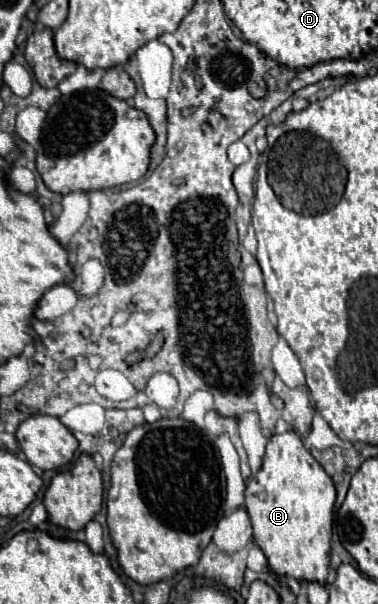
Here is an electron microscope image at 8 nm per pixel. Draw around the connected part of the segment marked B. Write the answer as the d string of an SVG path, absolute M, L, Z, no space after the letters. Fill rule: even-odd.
M297 431L275 433L267 441L261 469L247 481L245 505L253 523L255 543L263 549L277 575L285 573L295 579L325 583L331 551L335 487L325 469L303 447Z

